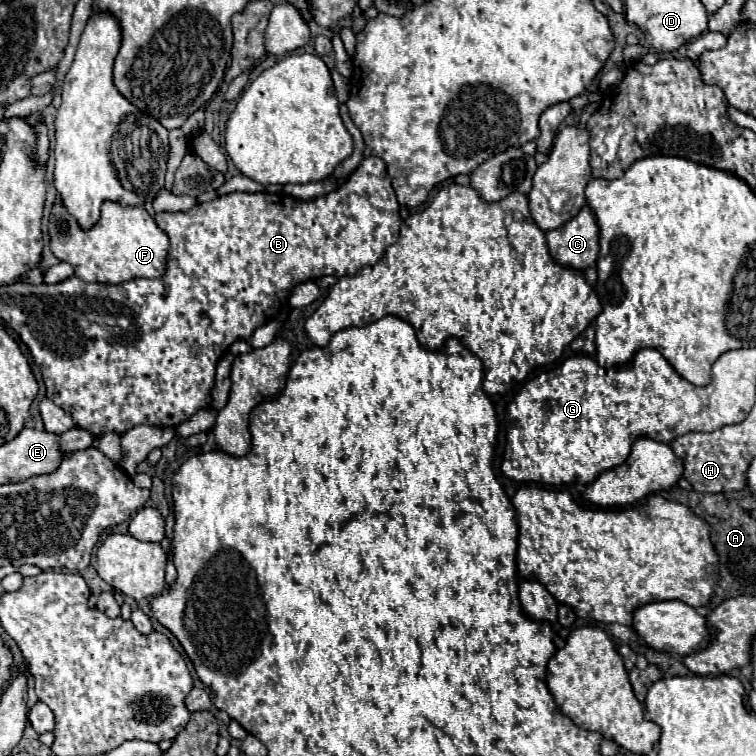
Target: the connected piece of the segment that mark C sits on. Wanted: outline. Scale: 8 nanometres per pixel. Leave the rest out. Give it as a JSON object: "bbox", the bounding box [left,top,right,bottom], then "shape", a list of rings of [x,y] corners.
{"bbox":[547,206,599,270],"shape":[[[589,206],[557,230],[547,232],[547,244],[555,260],[563,266],[585,270],[595,266],[599,256],[599,226]]]}

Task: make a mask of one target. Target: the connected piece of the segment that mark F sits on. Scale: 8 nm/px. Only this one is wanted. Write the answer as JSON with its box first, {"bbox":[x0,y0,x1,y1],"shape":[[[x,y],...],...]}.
{"bbox":[47,196,169,284],"shape":[[[57,196],[47,228],[51,252],[59,260],[71,264],[75,268],[75,276],[85,282],[121,284],[133,278],[159,278],[165,270],[169,238],[163,230],[159,230],[153,216],[141,206],[121,206],[119,202],[105,200],[99,222],[93,228],[83,230]]]}

